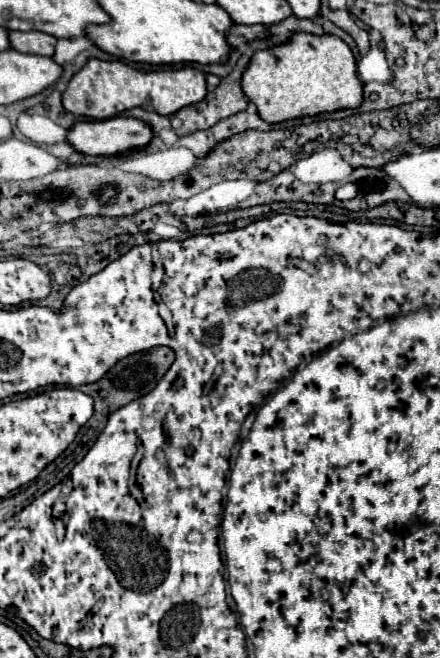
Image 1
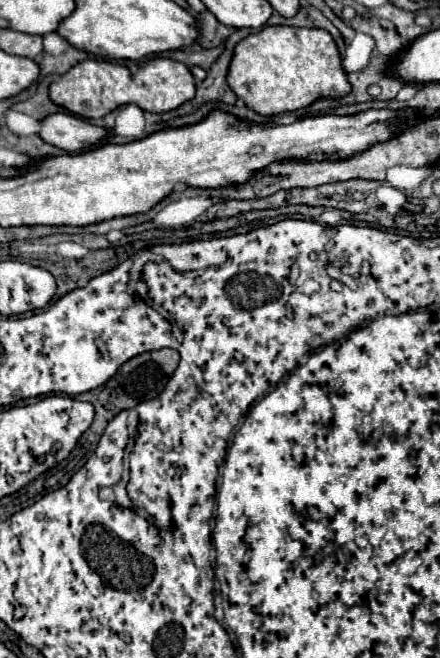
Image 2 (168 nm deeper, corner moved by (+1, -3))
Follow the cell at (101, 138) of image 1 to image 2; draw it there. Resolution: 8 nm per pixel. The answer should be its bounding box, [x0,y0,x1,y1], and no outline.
[39,113,107,153]

